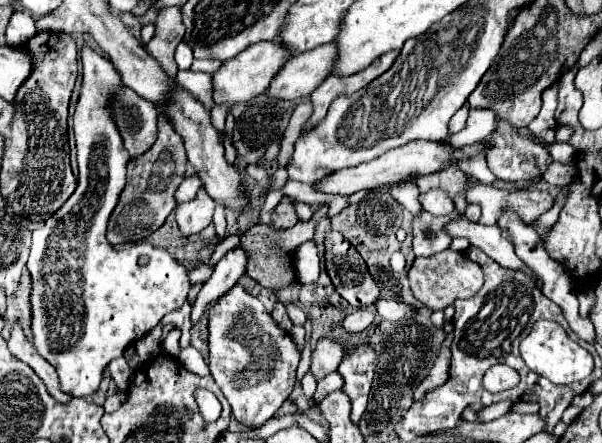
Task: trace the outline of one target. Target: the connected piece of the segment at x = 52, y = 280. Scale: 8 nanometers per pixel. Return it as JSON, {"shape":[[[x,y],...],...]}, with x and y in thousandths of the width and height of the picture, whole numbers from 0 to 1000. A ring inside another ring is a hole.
{"shape":[[[146,104],[136,108],[133,117],[133,131],[136,131],[136,144],[140,144],[140,181],[136,181],[136,194],[133,194],[133,221],[130,221],[130,235],[126,235],[126,253],[123,253],[123,307],[126,307],[126,339],[130,339],[130,379],[133,379],[133,397],[130,397],[130,420],[123,429],[123,438],[103,460],[103,470],[96,479],[90,479],[70,515],[56,519],[53,524],[53,564],[50,564],[50,587],[47,587],[47,609],[53,619],[53,637],[56,637],[56,650],[53,650],[53,749],[56,749],[56,781],[63,790],[63,799],[70,808],[76,808],[96,840],[100,849],[100,876],[106,880],[106,889],[116,889],[120,898],[143,898],[143,894],[153,894],[163,871],[166,871],[166,858],[169,858],[169,840],[173,831],[179,826],[179,817],[186,808],[196,808],[203,804],[206,786],[226,767],[233,767],[249,740],[256,740],[269,713],[282,709],[282,704],[292,704],[302,695],[309,668],[312,668],[312,655],[316,655],[316,632],[312,632],[312,614],[306,600],[299,600],[276,564],[262,564],[256,560],[249,549],[226,549],[218,555],[214,564],[193,564],[191,558],[179,551],[176,542],[176,510],[179,510],[179,488],[186,483],[193,456],[196,456],[196,442],[209,415],[209,370],[216,361],[216,348],[213,339],[206,339],[206,321],[199,321],[199,298],[193,293],[193,275],[186,271],[186,212],[199,208],[206,199],[203,190],[203,176],[199,167],[193,163],[189,144],[183,140],[183,131],[176,126],[166,126],[159,117],[153,117]],[[233,578],[246,578],[249,591],[236,605],[229,600],[229,582]]]}

